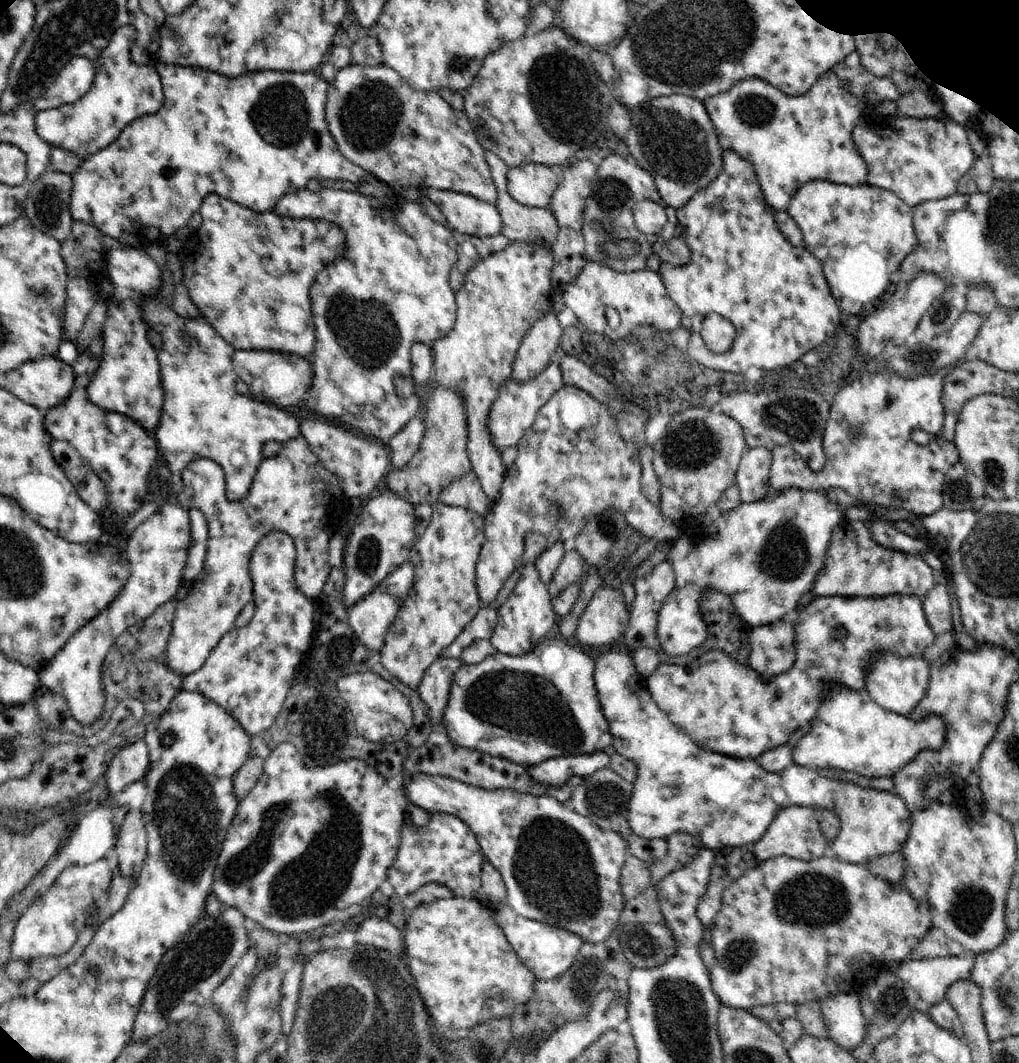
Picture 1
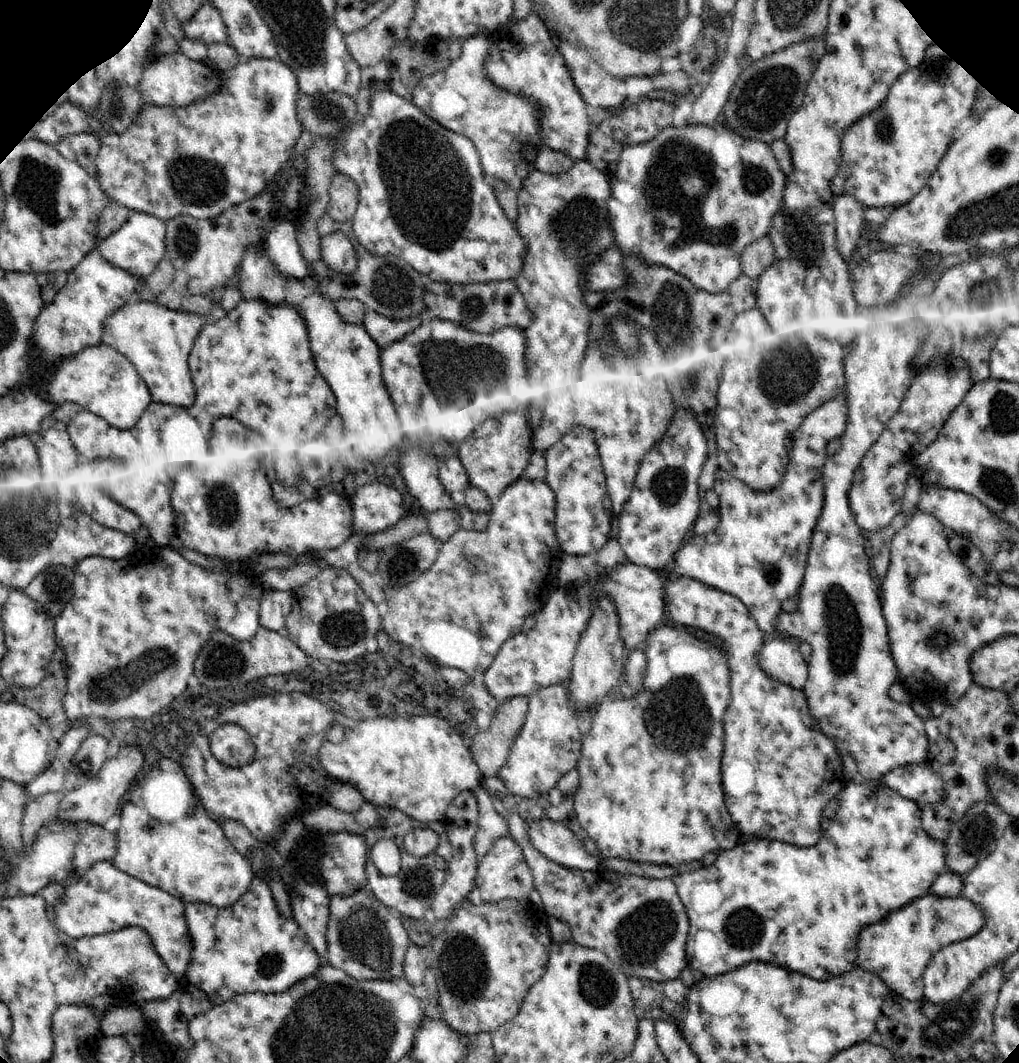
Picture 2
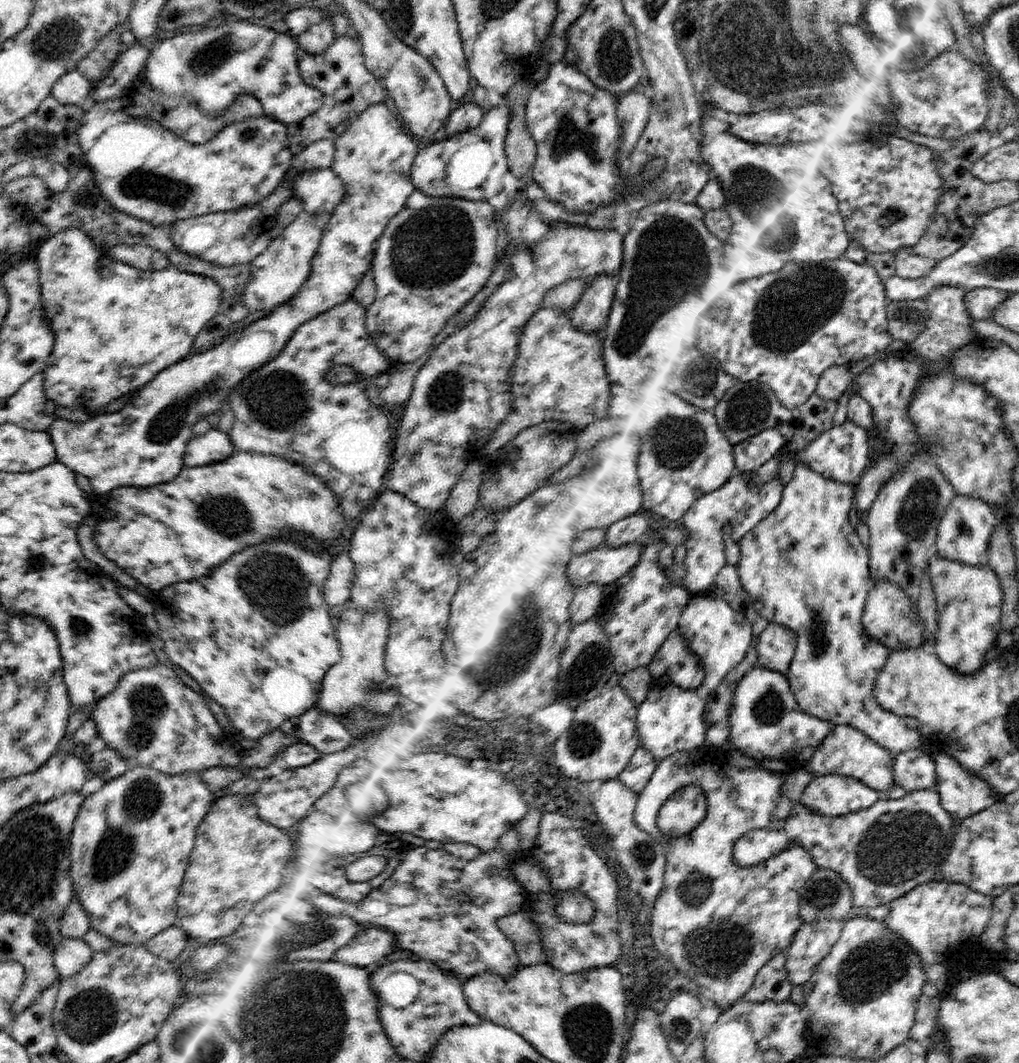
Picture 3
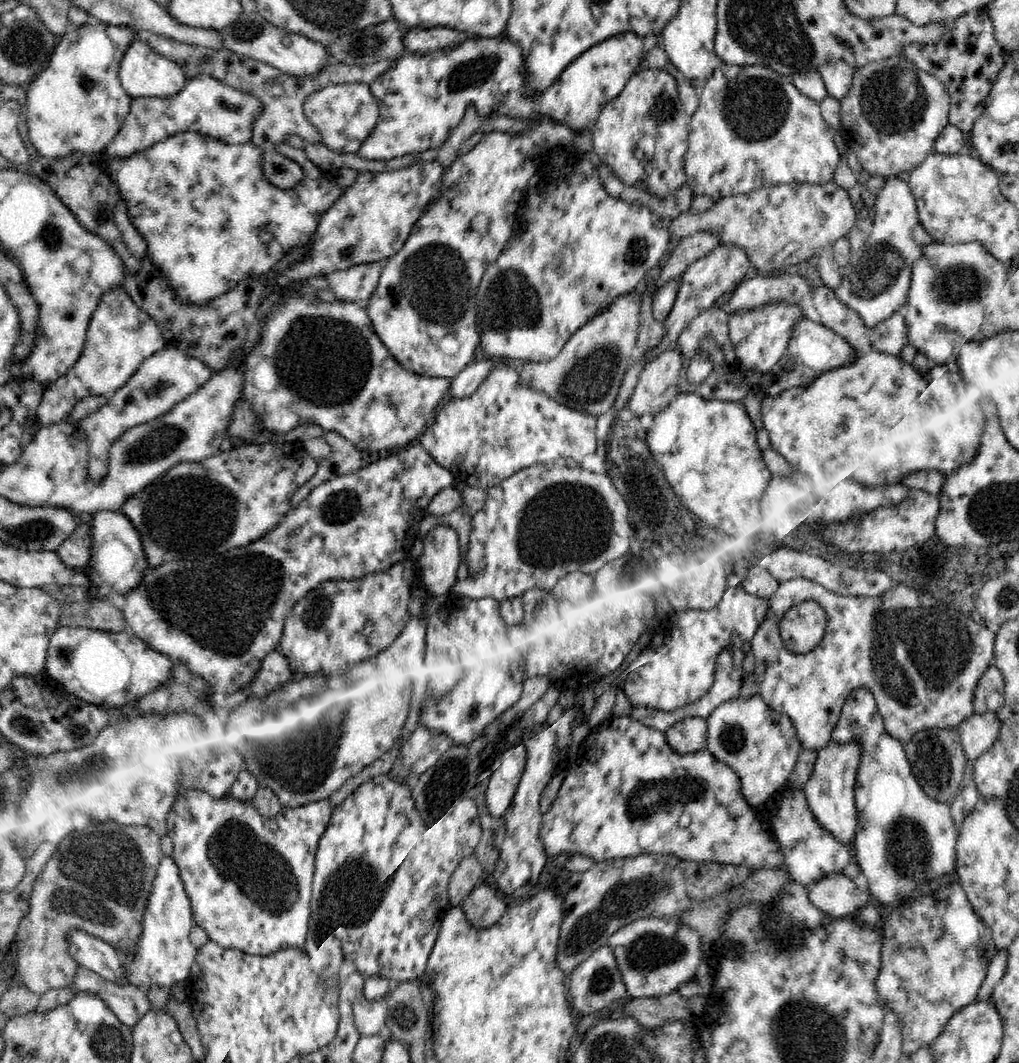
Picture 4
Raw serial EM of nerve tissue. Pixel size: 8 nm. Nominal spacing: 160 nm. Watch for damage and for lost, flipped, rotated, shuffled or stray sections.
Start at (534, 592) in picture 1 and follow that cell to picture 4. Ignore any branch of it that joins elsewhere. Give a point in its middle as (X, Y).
(461, 638)

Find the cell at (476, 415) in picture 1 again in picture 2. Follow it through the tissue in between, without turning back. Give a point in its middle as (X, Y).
(549, 745)

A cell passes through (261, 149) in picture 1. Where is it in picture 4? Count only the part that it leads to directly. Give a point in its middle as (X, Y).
(425, 97)

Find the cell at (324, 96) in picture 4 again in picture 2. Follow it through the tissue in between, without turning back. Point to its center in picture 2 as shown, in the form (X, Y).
(916, 783)

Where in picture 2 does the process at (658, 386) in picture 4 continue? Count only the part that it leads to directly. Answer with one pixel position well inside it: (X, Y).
(489, 752)

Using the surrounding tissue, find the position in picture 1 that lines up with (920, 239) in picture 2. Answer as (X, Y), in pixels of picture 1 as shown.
(75, 807)

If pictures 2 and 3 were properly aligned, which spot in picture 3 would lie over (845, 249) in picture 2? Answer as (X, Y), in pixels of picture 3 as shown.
(462, 106)

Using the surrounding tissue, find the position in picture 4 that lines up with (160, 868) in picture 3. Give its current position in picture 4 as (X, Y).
(777, 152)

